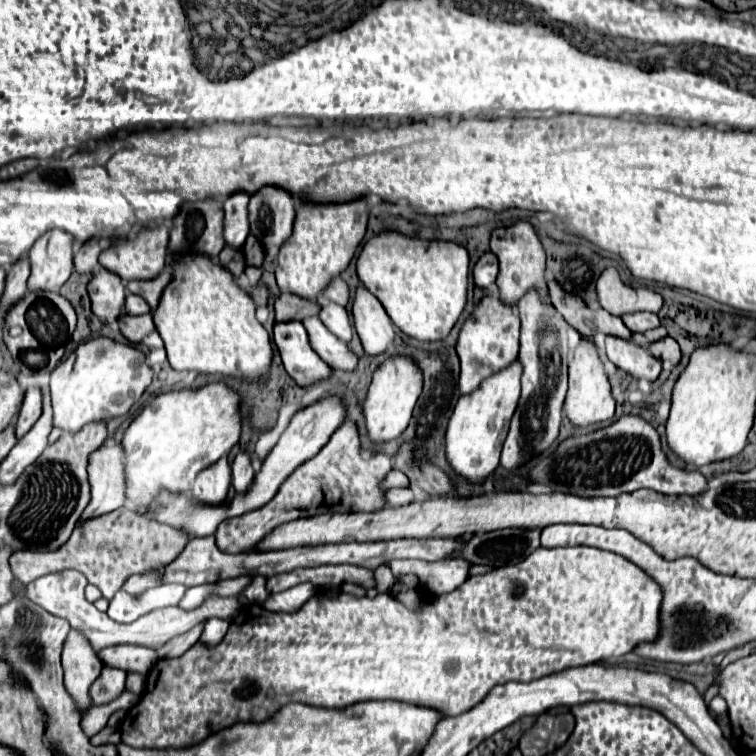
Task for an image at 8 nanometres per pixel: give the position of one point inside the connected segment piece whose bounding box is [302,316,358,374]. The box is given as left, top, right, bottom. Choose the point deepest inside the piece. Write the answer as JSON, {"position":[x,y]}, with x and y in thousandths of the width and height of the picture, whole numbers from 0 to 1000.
{"position":[442,466]}

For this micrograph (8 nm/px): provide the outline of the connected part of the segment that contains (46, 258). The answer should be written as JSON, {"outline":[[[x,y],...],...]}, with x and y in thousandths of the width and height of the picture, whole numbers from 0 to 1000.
{"outline":[[[66,304],[40,331],[42,362],[37,368],[37,386],[74,386],[93,368],[95,349],[95,315],[82,304]]]}

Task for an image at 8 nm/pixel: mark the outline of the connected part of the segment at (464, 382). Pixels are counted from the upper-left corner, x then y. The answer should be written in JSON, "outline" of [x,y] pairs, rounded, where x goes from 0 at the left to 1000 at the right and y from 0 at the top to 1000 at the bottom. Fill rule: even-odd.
{"outline":[[[643,392],[627,407],[624,418],[614,426],[603,466],[608,471],[611,492],[608,492],[608,521],[624,521],[643,500],[672,487],[685,474],[685,444],[688,444],[688,423],[685,413],[677,405],[664,405],[656,392]]]}

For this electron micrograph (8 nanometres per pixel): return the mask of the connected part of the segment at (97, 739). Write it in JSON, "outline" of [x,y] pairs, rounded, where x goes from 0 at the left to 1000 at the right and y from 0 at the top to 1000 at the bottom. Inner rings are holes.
{"outline":[[[140,960],[140,963],[135,963],[130,971],[124,971],[124,974],[119,976],[119,981],[122,981],[124,987],[130,987],[130,984],[159,984],[159,981],[161,981],[161,971],[159,971],[156,963]]]}

